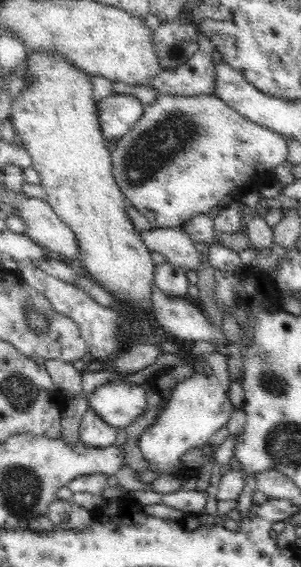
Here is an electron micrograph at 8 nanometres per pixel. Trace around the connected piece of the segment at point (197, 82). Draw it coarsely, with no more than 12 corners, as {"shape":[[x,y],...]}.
{"shape":[[204,33],[188,62],[152,77],[162,94],[215,94],[214,47]]}

